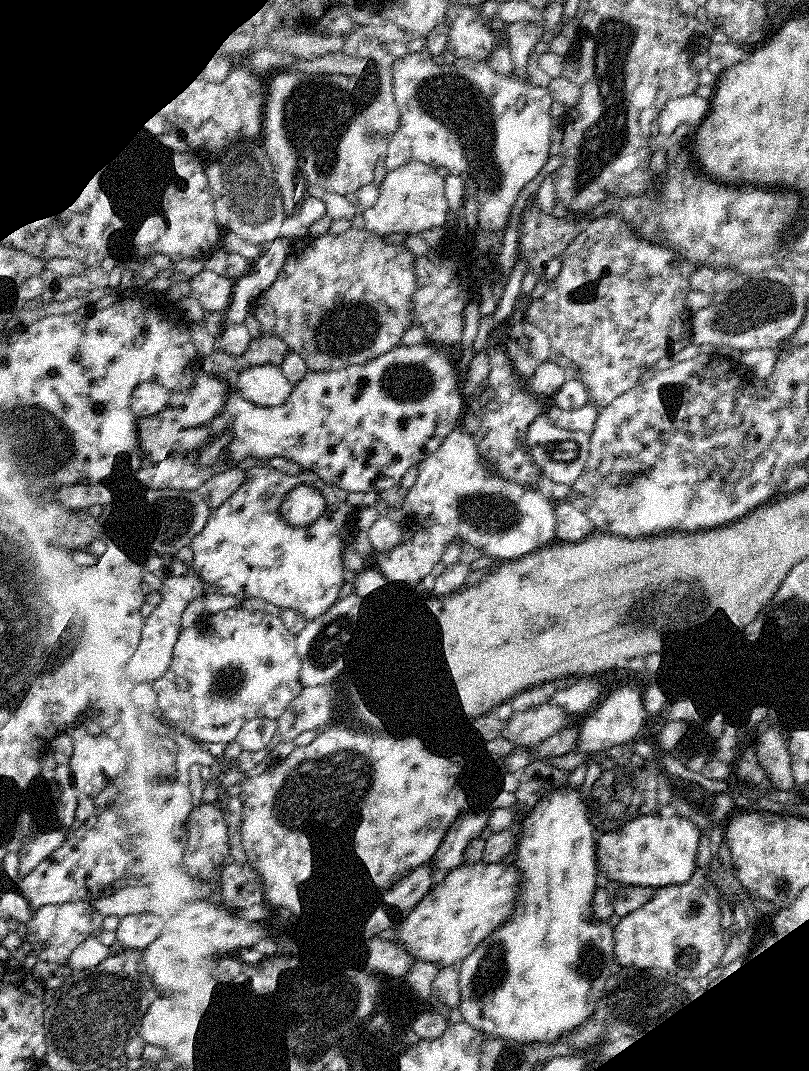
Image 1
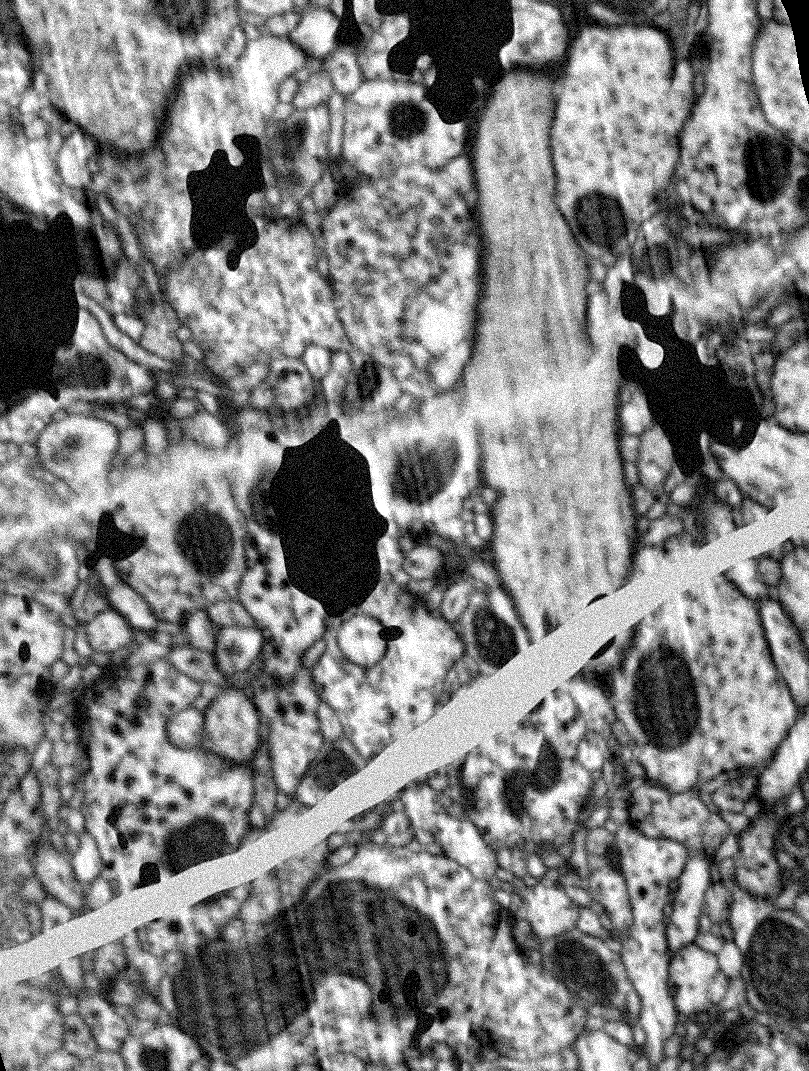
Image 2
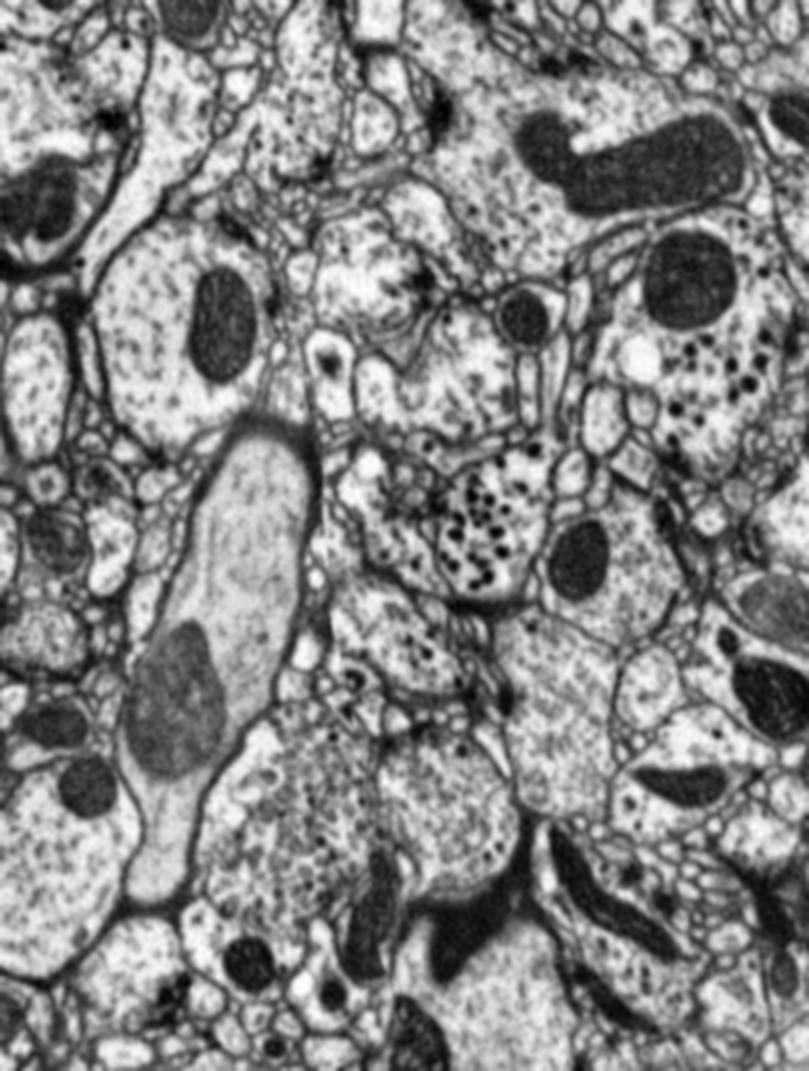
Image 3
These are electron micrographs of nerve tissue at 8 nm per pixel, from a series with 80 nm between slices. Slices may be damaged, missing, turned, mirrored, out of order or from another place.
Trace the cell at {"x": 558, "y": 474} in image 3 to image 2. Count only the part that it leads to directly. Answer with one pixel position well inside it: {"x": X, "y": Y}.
{"x": 236, "y": 646}

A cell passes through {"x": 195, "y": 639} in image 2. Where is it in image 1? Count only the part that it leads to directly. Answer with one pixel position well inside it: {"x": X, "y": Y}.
{"x": 263, "y": 348}

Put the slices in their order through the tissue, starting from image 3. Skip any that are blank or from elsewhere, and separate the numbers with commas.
3, 1, 2

